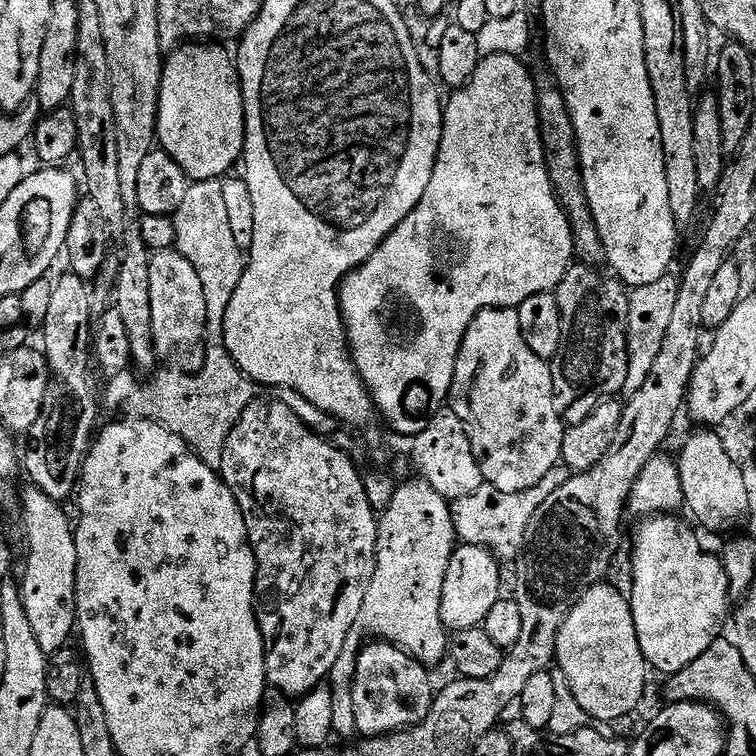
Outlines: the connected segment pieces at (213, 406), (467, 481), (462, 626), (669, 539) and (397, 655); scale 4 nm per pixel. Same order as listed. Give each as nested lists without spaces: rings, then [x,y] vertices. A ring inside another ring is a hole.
[[[184,238],[176,240],[182,240],[182,246],[186,246],[182,249],[186,250],[186,262],[194,266],[194,270],[198,270],[198,278],[202,278],[202,290],[206,290],[204,367],[195,374],[185,374],[179,370],[157,371],[156,378],[149,384],[135,380],[130,374],[131,371],[117,372],[109,379],[112,381],[109,382],[108,389],[102,392],[102,404],[110,411],[117,412],[117,417],[152,420],[168,428],[185,440],[202,463],[219,469],[226,438],[230,438],[230,430],[234,430],[240,415],[257,399],[258,392],[258,386],[233,362],[225,348],[224,319],[230,306],[230,298],[234,298],[234,290],[238,290],[238,282],[242,282],[246,252],[243,248],[192,248],[188,242],[184,242]]]
[[[441,410],[437,412],[426,426],[411,441],[412,460],[416,463],[419,475],[438,494],[442,494],[445,500],[451,502],[458,498],[466,498],[466,494],[474,494],[482,483],[480,467],[476,461],[476,455],[472,449],[470,438],[466,434],[464,424],[451,410]]]
[[[460,544],[450,558],[446,578],[442,586],[440,617],[444,627],[452,632],[461,632],[467,628],[480,628],[490,606],[502,598],[500,592],[501,561],[497,560],[487,548],[473,544]]]
[[[661,514],[643,521],[636,536],[636,549],[632,552],[632,592],[630,603],[632,617],[638,634],[638,646],[642,650],[649,669],[664,672],[670,677],[678,670],[686,670],[694,658],[702,658],[706,650],[721,635],[724,623],[729,623],[730,597],[724,561],[719,555],[704,552],[696,532],[688,524],[683,524],[676,514]]]
[[[365,643],[357,658],[357,674],[352,684],[357,733],[364,738],[383,736],[422,723],[434,699],[434,687],[428,672],[425,665],[395,644]]]

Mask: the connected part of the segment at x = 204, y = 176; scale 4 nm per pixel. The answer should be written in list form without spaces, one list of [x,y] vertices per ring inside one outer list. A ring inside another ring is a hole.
[[[188,42],[177,47],[172,56],[163,61],[164,73],[160,79],[160,109],[156,115],[156,135],[163,151],[169,152],[182,166],[189,181],[215,180],[223,177],[244,155],[244,114],[246,94],[240,88],[240,73],[233,57],[227,56],[212,42]]]

